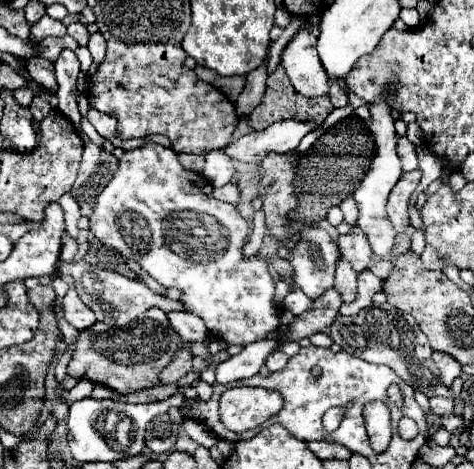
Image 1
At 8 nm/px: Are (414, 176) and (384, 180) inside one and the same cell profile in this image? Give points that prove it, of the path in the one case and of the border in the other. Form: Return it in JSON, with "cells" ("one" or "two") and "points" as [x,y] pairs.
{"cells":"two","points":[[398,232],[394,229],[390,219],[388,219],[386,204],[390,192],[404,172]]}

